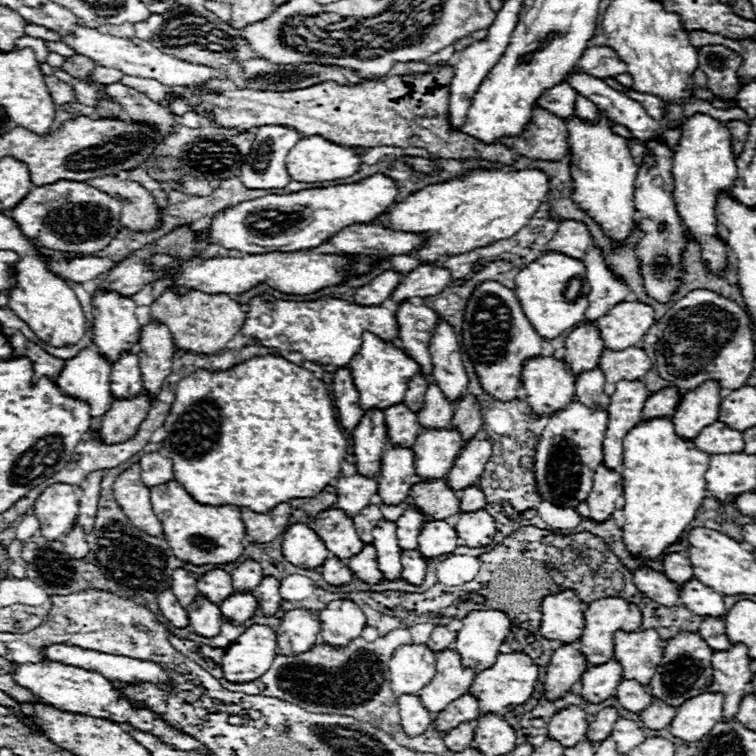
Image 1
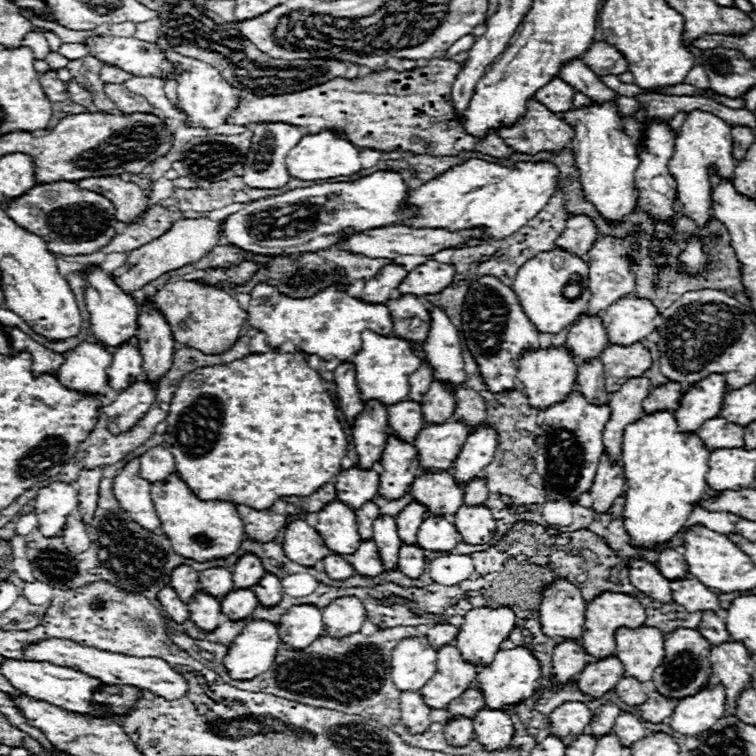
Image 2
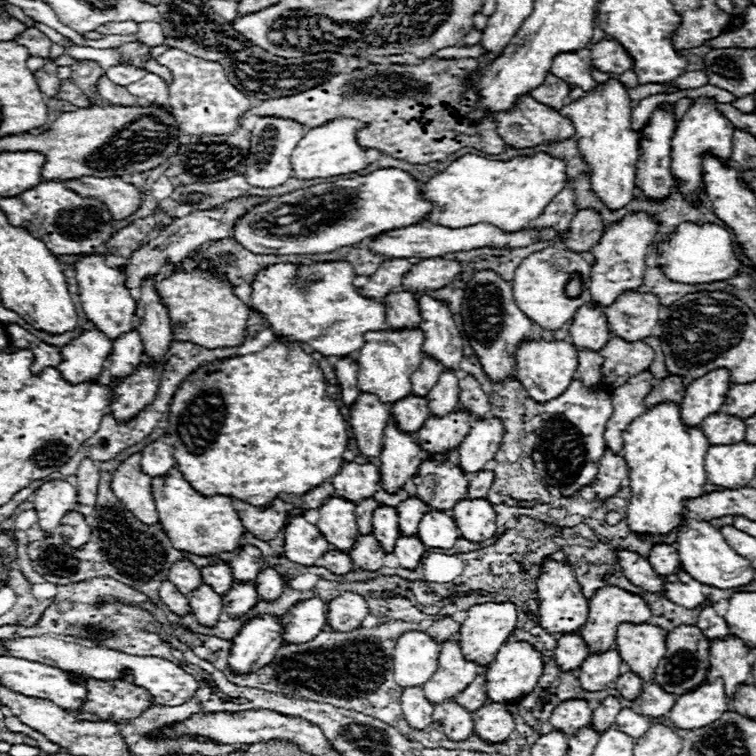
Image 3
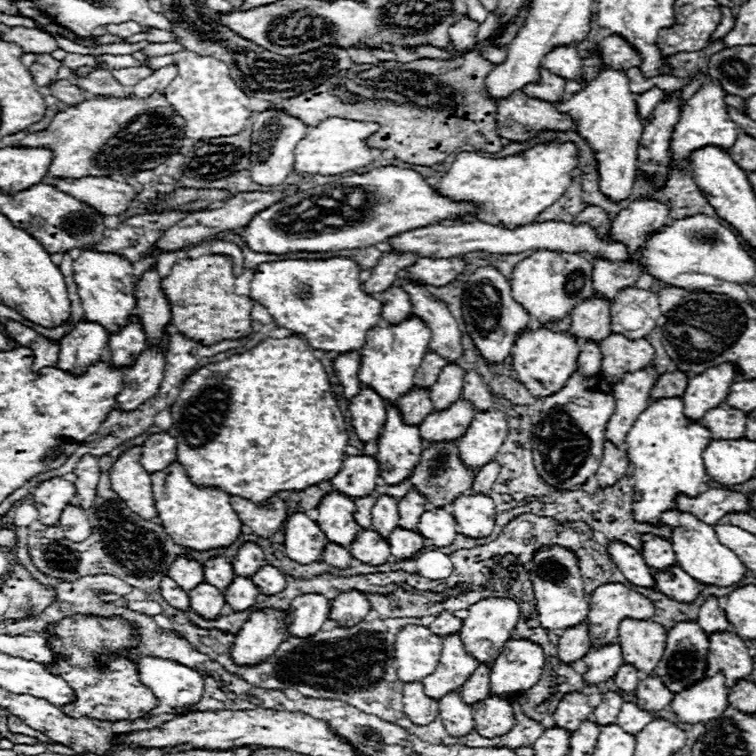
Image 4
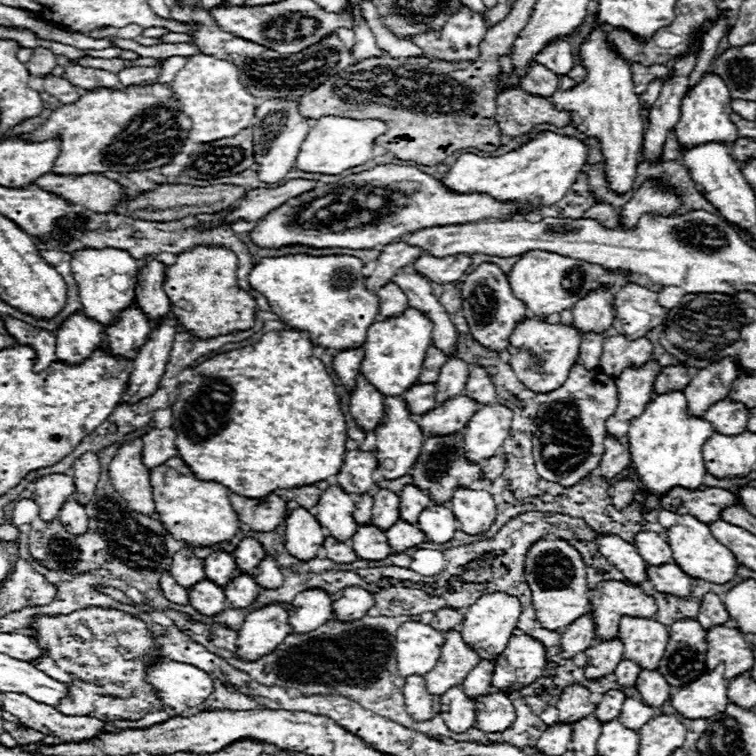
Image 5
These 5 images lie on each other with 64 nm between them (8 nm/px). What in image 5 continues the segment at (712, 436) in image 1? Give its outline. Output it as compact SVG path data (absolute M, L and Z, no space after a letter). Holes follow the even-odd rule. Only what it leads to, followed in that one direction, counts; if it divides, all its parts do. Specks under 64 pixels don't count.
M728 398L710 406L704 414L710 424L714 424L714 430L724 436L736 436L746 430L748 424L748 410L742 404L730 402Z

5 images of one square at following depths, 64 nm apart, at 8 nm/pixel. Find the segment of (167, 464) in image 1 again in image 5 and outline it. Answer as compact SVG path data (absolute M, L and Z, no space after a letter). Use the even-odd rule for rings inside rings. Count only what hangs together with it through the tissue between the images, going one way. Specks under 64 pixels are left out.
M154 428L142 436L142 462L148 470L162 466L168 458L176 456L176 432L172 428Z

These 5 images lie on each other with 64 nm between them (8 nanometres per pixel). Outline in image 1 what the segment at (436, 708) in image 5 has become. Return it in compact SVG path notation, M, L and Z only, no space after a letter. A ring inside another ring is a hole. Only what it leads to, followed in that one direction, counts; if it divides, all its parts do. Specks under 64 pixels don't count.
M400 696L398 708L400 708L400 726L406 736L420 736L430 728L432 724L430 712L422 706L422 702L416 696Z

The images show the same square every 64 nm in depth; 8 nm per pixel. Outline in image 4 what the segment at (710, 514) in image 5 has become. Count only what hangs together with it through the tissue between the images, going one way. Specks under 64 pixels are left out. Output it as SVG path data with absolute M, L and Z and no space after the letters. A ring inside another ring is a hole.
M712 488L702 492L702 496L678 496L676 500L680 512L690 512L706 524L718 524L730 512L754 512L748 502L748 492L736 492L726 488Z

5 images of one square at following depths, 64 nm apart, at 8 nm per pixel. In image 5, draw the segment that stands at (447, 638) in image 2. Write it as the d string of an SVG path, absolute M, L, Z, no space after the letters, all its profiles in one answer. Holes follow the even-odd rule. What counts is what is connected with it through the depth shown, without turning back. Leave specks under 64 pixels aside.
M442 608L436 612L434 620L430 622L430 626L438 632L448 632L448 630L454 630L456 626L460 626L464 620L462 614L458 614L458 610L452 610L452 608Z

